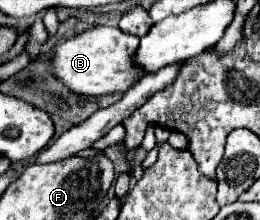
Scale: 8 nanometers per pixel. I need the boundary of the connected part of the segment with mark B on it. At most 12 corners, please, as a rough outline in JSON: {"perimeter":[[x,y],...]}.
{"perimeter":[[89,27],[53,49],[53,77],[77,95],[139,79],[139,37]]}

